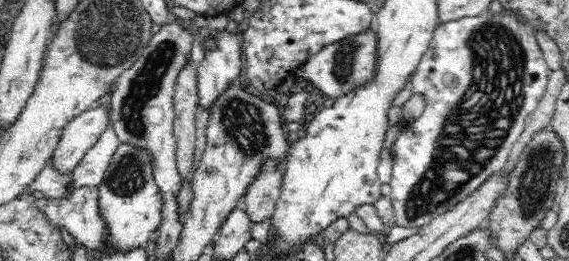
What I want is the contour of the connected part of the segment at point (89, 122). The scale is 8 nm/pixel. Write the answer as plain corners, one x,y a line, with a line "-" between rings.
96,104
72,118
63,129
63,133
52,155
51,162
62,174
71,174
83,156
95,146
101,134
109,126
110,109

